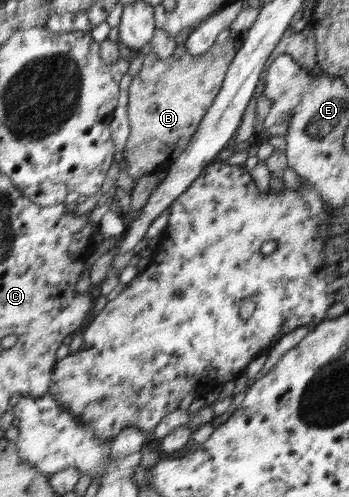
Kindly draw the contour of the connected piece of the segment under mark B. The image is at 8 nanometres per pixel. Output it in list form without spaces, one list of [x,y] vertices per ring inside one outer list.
[[[224,36],[215,43],[204,55],[190,55],[185,52],[182,56],[173,56],[168,59],[158,59],[152,51],[141,58],[140,72],[132,78],[129,89],[128,115],[130,133],[123,149],[123,167],[130,177],[135,180],[142,175],[148,175],[156,169],[164,169],[178,158],[189,145],[190,137],[194,135],[198,123],[204,121],[209,107],[216,101],[225,81],[225,75],[236,57],[238,45],[236,39]]]

